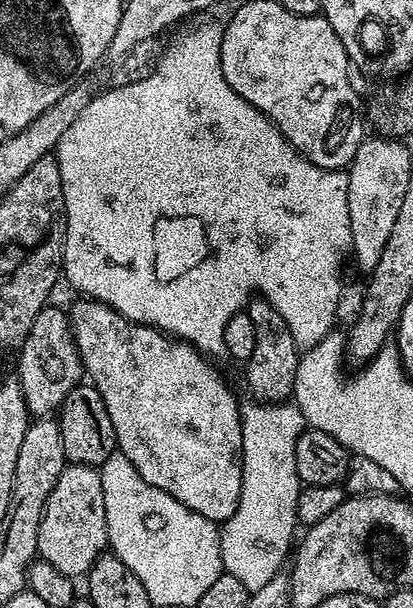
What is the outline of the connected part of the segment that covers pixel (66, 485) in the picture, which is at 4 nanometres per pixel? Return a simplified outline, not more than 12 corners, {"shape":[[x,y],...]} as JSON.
{"shape":[[66,465],[38,557],[82,579],[108,549],[94,466]]}

